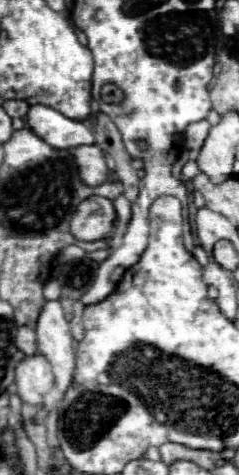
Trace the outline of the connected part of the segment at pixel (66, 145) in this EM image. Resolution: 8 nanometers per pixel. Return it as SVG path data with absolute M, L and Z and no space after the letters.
M35 104L29 108L27 112L27 126L47 144L51 144L53 148L59 150L69 150L69 148L77 148L83 144L93 144L93 132L89 130L89 126L85 122L77 122L71 120L67 116L63 116L61 112L43 106L43 104Z

